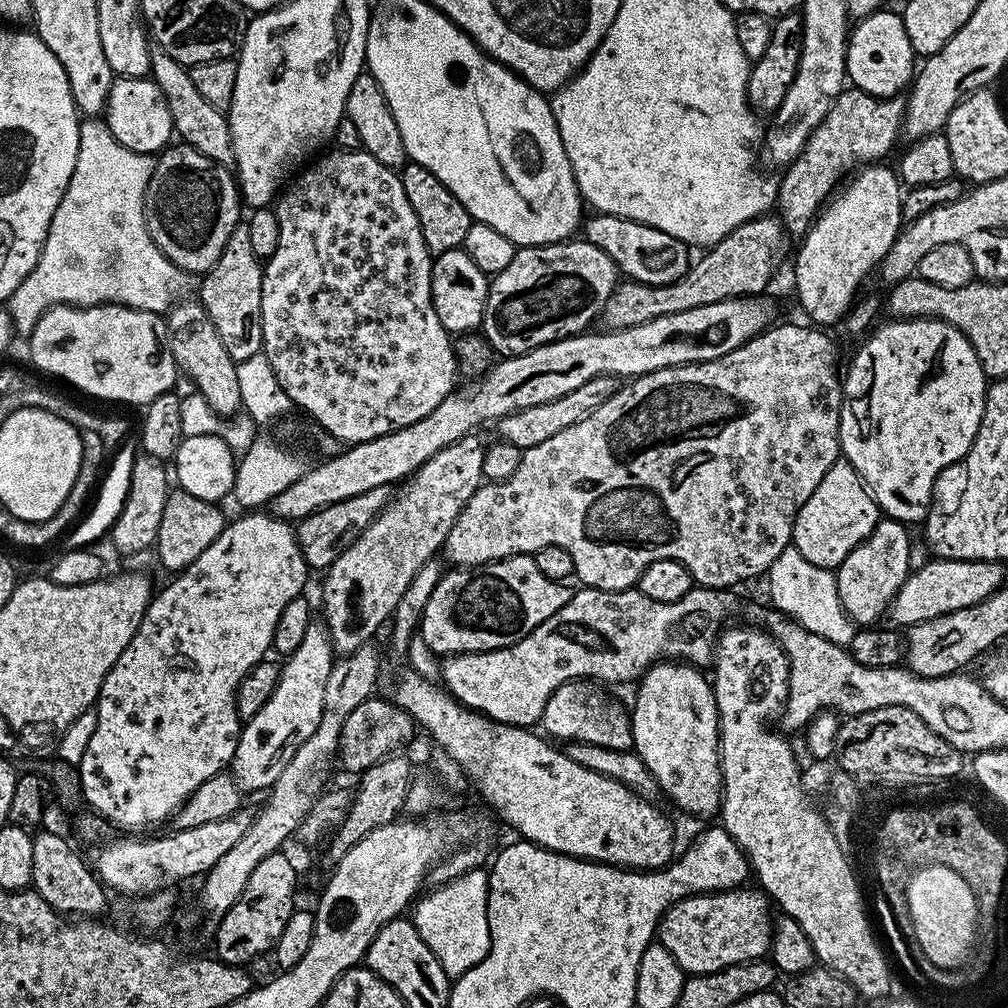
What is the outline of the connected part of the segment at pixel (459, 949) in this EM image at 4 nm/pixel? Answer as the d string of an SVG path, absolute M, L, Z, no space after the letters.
M479 866L429 892L429 896L421 895L414 904L418 934L450 978L466 974L466 970L487 958L492 945L488 921L488 872Z

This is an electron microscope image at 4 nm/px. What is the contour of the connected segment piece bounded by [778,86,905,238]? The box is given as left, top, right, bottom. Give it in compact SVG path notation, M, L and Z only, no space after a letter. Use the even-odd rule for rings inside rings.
M855 86L841 92L830 106L826 118L822 118L814 134L810 134L798 158L787 165L785 172L788 173L779 177L778 219L785 233L792 235L793 232L796 238L803 237L833 195L836 179L843 172L851 173L857 166L867 166L884 158L880 156L895 146L896 139L901 139L904 105L903 99L871 96Z

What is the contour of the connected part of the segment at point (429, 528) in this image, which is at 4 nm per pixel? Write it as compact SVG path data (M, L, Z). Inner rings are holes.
M471 432L461 438L456 443L452 443L448 447L444 447L434 454L423 464L418 471L412 473L411 476L406 478L404 483L399 485L399 488L393 493L393 496L389 499L387 506L372 520L370 526L362 532L362 534L356 539L346 551L331 564L331 566L325 571L324 576L326 576L322 584L322 617L325 628L328 631L328 637L331 639L331 644L333 648L333 653L335 655L348 655L353 653L354 650L360 649L362 645L369 643L380 627L387 625L389 623L390 617L393 610L398 606L398 602L402 602L402 594L406 594L406 586L410 586L410 582L414 580L414 574L418 574L418 570L427 562L427 560L433 559L437 553L441 551L446 542L446 538L450 530L453 528L453 523L455 522L458 514L464 508L465 503L470 500L474 495L480 485L483 483L483 472L484 472L484 449L486 447L485 441L482 442L481 438L478 436L479 433Z

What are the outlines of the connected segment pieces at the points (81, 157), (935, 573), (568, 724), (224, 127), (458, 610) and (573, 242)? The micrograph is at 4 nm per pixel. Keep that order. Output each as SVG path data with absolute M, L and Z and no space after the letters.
M88 118L81 123L78 162L70 186L66 186L66 194L62 202L58 202L58 210L54 210L40 260L6 301L17 333L31 334L41 316L53 306L93 308L96 304L123 304L126 308L137 308L139 312L162 314L185 295L189 273L174 266L174 262L158 250L146 230L144 191L150 182L153 163L151 155L126 150L126 146L119 144L103 119Z
M932 558L929 561L929 564L922 565L917 572L916 569L909 571L906 582L892 600L890 616L897 620L897 625L911 626L930 618L938 618L942 614L950 614L954 610L962 610L966 606L974 606L997 592L1006 580L1005 565L995 560Z
M588 680L568 681L558 688L547 700L540 719L543 731L560 742L573 740L590 742L591 745L606 746L607 749L632 748L631 717L626 708L618 704L600 700L602 694L595 683Z
M149 43L148 49L152 67L150 78L156 83L158 90L162 90L162 98L166 98L166 106L170 106L173 133L177 137L181 136L184 139L181 141L187 147L206 154L206 158L225 166L235 165L232 131L228 129L227 115L221 109L210 106L210 102L206 102L206 98L198 94L191 71L185 65L176 63L174 58L170 58L170 54L166 54L166 50L162 50L160 44Z
M532 554L508 556L477 568L456 566L448 571L452 572L437 579L418 627L426 646L440 658L457 652L489 652L510 646L542 626L546 618L556 613L558 605L573 594L567 583L546 578Z
M583 238L561 240L559 244L542 244L535 248L520 248L510 266L491 277L484 311L482 335L501 357L520 356L543 344L581 335L593 327L592 319L604 311L610 294L618 283L616 263L598 246Z

